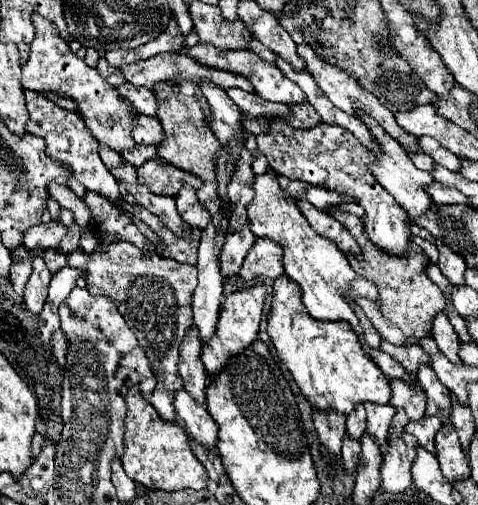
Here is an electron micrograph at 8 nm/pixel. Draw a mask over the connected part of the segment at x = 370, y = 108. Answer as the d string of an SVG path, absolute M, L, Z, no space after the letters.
M297 45L297 55L305 61L305 65L309 67L309 75L315 79L315 83L323 89L323 93L331 99L331 103L335 105L335 107L339 107L341 111L345 111L345 113L349 113L349 115L355 115L355 117L359 117L359 113L365 113L365 115L369 115L369 117L373 117L385 131L389 131L389 135L393 135L395 139L399 139L399 143L403 145L403 149L405 151L419 151L417 149L417 143L415 143L415 137L413 135L409 135L407 131L401 131L401 127L397 127L397 123L395 123L395 119L393 119L393 113L389 113L387 111L387 107L383 107L379 101L377 101L377 97L373 97L369 91L365 91L351 75L347 75L345 71L341 71L339 67L335 67L335 65L329 65L327 61L323 61L309 45Z

